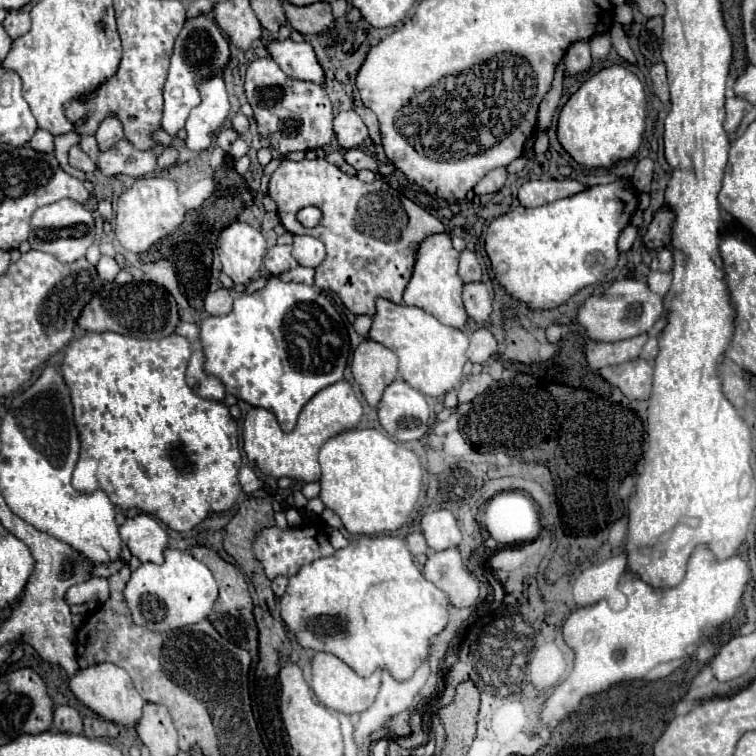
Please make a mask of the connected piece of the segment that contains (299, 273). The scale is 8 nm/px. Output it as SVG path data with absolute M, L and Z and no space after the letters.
M297 266L297 268L293 268L293 270L287 270L285 274L277 274L277 278L285 280L285 282L301 282L301 284L313 286L313 274L315 274L313 268Z

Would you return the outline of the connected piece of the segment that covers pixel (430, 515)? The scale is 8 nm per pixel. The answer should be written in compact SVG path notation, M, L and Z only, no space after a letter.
M449 510L427 512L421 518L421 530L427 538L427 546L433 550L455 548L461 542L461 530L455 516Z

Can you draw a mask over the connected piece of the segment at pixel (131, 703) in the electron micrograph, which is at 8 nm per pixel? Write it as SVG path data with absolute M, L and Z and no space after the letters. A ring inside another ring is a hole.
M109 662L95 664L95 666L81 670L79 674L75 674L71 678L69 688L83 706L93 710L101 718L109 718L109 722L117 722L117 724L123 724L123 726L135 726L139 722L141 710L145 706L145 700L135 690L129 674L123 668L109 664Z

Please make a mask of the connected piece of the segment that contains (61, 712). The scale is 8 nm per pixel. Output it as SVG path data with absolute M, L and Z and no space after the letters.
M59 706L53 712L53 728L61 730L65 734L81 734L83 732L83 722L81 722L81 716L75 708Z

